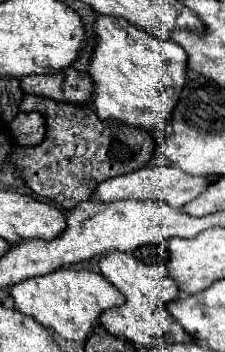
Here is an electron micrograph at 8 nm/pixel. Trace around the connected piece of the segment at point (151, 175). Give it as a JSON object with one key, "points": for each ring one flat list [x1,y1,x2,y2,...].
{"points":[[145,166,137,172,129,172,117,178,109,178,105,182,101,182,91,200,97,202,117,202,117,200,155,200,161,204,167,204,171,208,181,208,183,204,191,202,195,196,199,196,205,188,209,186,209,178,201,178,201,176,191,176,175,166]]}

